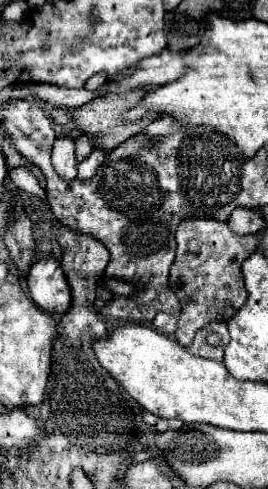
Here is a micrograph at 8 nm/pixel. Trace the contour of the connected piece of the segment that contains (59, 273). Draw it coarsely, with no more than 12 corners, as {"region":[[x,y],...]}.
{"region":[[54,257],[32,263],[28,291],[50,313],[64,313],[70,287]]}

